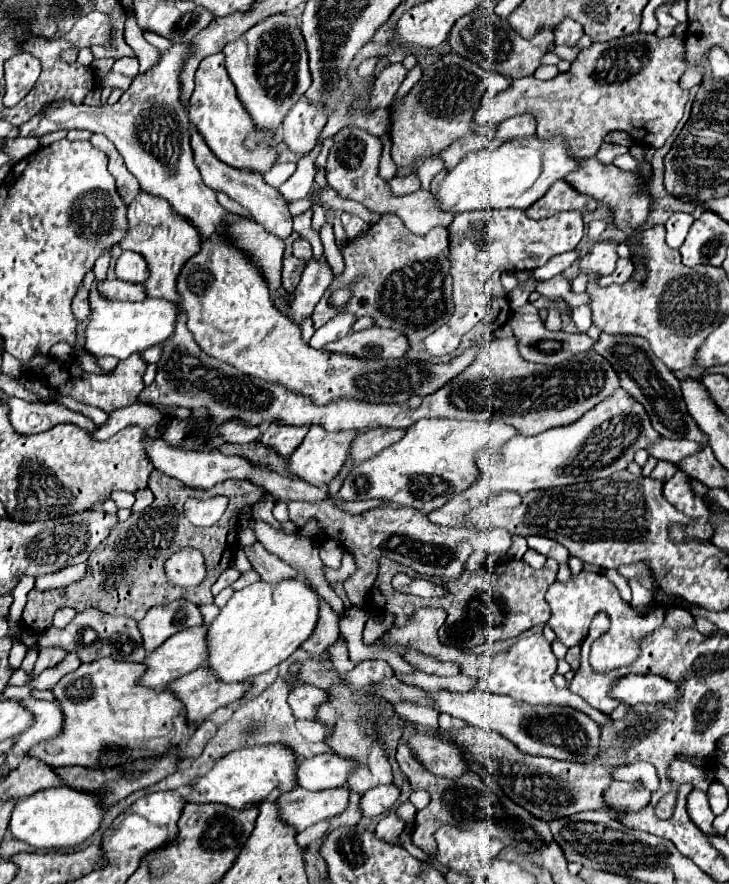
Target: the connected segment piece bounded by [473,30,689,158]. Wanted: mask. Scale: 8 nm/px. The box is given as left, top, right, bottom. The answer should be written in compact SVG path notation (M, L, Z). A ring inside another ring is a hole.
M637 30L631 36L597 42L581 50L567 74L559 74L547 82L533 76L517 78L511 88L495 96L483 96L473 122L477 126L489 126L509 116L529 112L537 120L537 136L541 140L563 136L567 148L571 148L571 156L579 158L595 156L603 144L603 136L613 130L627 132L643 146L661 148L673 134L687 104L689 92L679 86L683 72L683 38L657 38L655 34ZM647 134L653 134L653 140L649 140Z

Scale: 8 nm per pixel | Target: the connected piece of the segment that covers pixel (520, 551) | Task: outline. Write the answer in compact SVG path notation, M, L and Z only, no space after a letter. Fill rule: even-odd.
M513 536L513 548L507 552L507 556L509 558L521 558L523 554L525 554L525 550L527 550L527 542L525 542L525 538L521 536Z

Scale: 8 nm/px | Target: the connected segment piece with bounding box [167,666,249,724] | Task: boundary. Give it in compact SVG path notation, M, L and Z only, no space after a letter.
M205 666L181 676L167 684L167 690L175 694L187 708L187 722L201 724L207 720L217 708L227 706L239 700L249 690L249 682L243 684L223 684L211 676L211 670Z

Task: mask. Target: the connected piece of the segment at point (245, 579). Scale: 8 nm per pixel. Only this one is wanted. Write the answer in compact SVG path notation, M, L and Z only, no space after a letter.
M249 570L249 572L245 572L231 588L233 590L241 590L241 588L245 588L245 586L249 586L249 584L253 584L253 582L259 582L261 578L259 578L259 574L255 572L255 570Z

